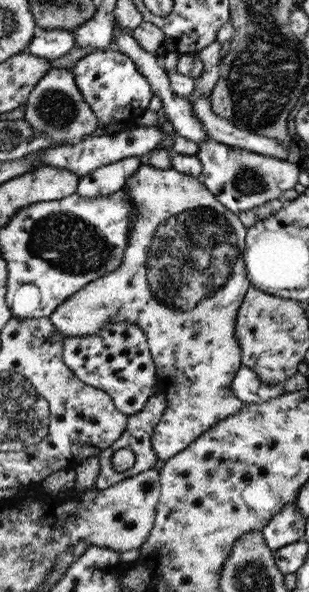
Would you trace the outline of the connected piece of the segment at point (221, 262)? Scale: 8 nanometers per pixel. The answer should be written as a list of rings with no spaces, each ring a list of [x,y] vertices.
[[[141,163],[121,190],[136,210],[129,224],[127,247],[123,248],[121,263],[109,274],[66,298],[48,319],[61,336],[89,336],[108,322],[129,322],[143,331],[157,374],[157,390],[166,398],[161,418],[152,430],[150,443],[156,458],[166,461],[187,448],[203,431],[246,405],[230,389],[231,381],[240,368],[240,348],[233,334],[236,314],[250,286],[243,270],[243,258],[239,256],[244,248],[246,229],[238,220],[238,215],[227,210],[199,182],[199,176],[190,177],[171,168],[161,170]]]

